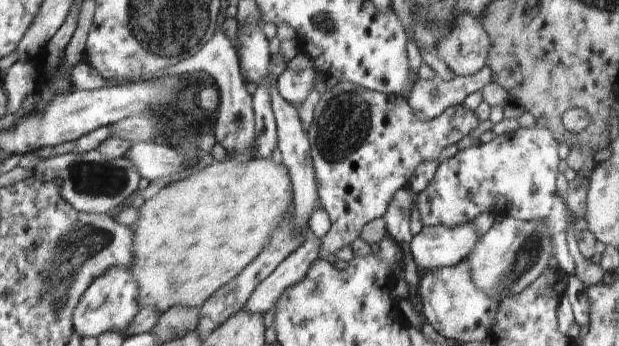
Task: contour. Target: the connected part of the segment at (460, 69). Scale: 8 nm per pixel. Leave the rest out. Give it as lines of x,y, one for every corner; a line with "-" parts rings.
462,17
435,46
437,58
458,76
480,72
487,64
491,47
481,19

